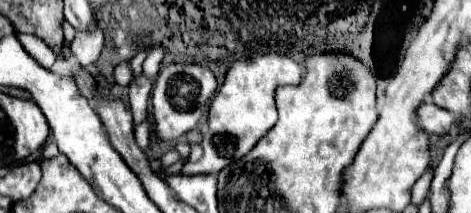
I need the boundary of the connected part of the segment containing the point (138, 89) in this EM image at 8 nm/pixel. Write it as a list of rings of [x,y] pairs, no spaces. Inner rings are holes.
[[[138,74],[132,78],[128,86],[128,96],[130,96],[130,110],[134,116],[134,124],[140,124],[142,120],[148,118],[148,98],[152,90],[152,80],[144,74]]]

